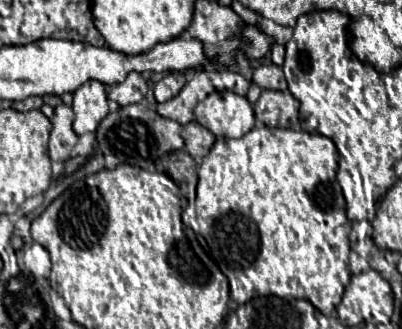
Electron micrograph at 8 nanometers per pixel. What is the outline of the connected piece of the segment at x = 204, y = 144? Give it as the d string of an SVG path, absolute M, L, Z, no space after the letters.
M191 122L191 124L183 126L183 140L185 140L187 152L195 160L201 160L211 150L211 146L215 142L215 134L209 132L207 128L203 128L199 122Z

